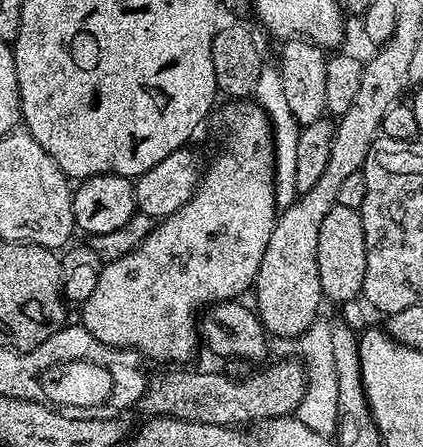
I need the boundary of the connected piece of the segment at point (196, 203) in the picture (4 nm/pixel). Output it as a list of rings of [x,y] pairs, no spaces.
[[[238,101],[230,106],[234,107],[226,107],[222,111],[223,117],[226,118],[226,140],[222,143],[222,152],[207,167],[205,164],[204,174],[199,178],[194,191],[190,194],[189,201],[176,213],[172,213],[167,219],[161,220],[154,226],[148,233],[148,237],[144,237],[141,245],[132,249],[132,253],[128,253],[111,263],[106,263],[100,273],[100,281],[96,281],[96,289],[92,289],[92,297],[88,297],[88,301],[80,304],[80,311],[82,311],[81,326],[86,327],[88,333],[92,333],[92,337],[96,337],[96,341],[100,341],[109,347],[137,351],[147,360],[163,359],[166,363],[174,363],[170,365],[189,364],[186,362],[193,357],[194,350],[200,347],[200,312],[216,303],[228,303],[237,300],[242,297],[245,291],[247,294],[253,288],[260,269],[260,261],[264,261],[264,249],[268,249],[268,237],[272,237],[274,220],[280,211],[280,208],[276,205],[276,193],[274,192],[274,134],[264,109],[257,103]]]

